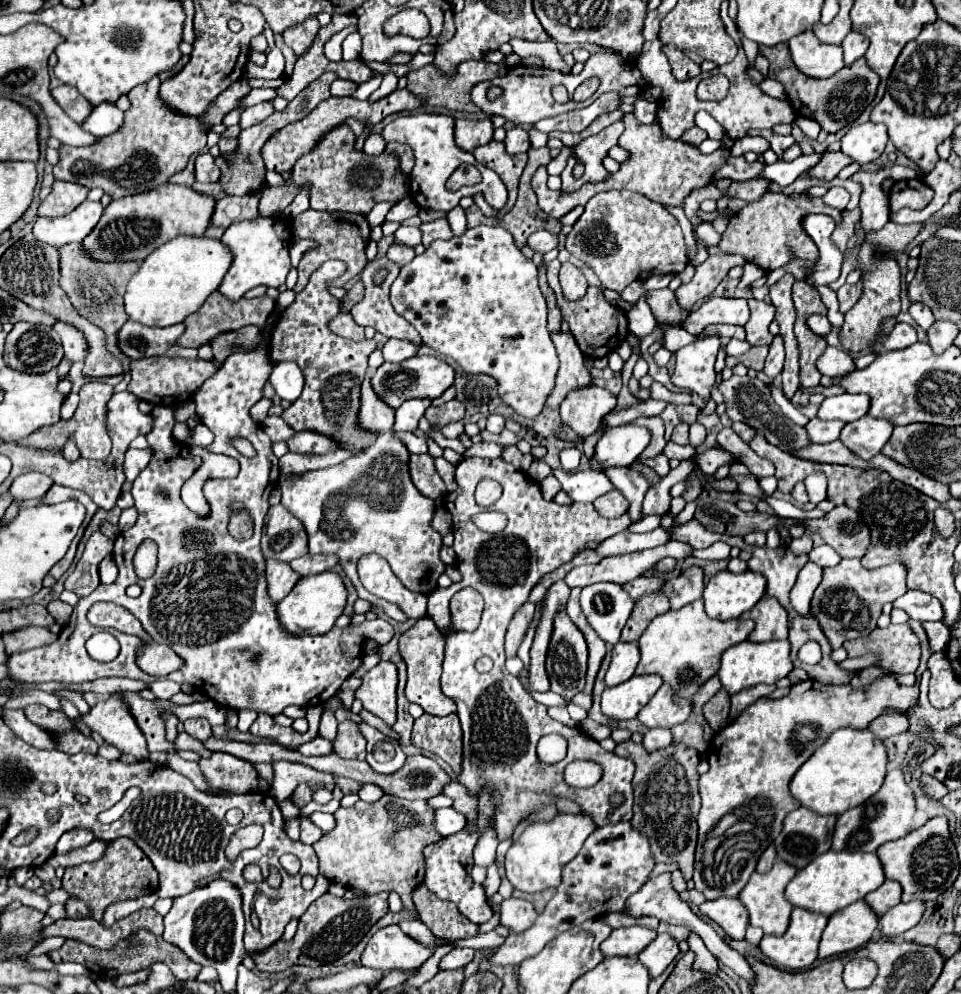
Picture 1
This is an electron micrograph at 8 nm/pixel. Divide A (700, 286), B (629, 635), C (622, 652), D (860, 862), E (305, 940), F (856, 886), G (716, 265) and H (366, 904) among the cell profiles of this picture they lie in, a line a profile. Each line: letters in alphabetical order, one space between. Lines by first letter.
A G
B
C
D F
E H

